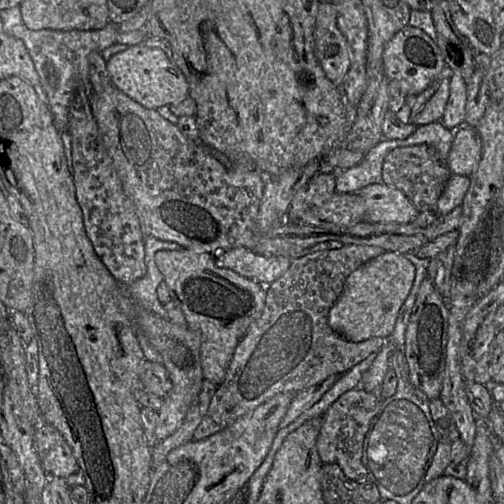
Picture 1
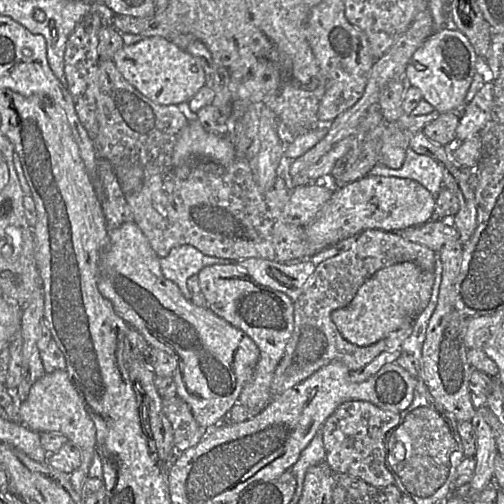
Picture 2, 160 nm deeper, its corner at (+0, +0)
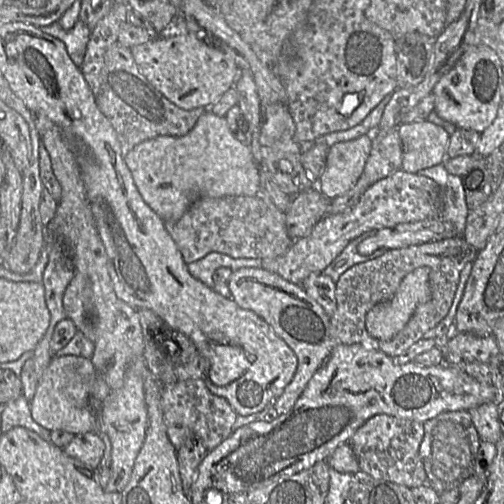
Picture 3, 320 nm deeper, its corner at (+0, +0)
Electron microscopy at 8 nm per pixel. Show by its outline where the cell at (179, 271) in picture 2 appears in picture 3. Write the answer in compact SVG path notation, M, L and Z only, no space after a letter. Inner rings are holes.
M212 252L202 259L187 264L189 273L206 286L214 286L213 275L218 268L226 267L233 271L243 267L261 267L261 259L255 258L233 258L225 254Z

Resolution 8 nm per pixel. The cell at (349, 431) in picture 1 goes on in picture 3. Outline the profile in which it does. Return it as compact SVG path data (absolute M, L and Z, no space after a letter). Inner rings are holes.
M378 414L367 420L354 433L348 444L353 449L361 472L375 479L414 488L427 484L426 472L419 456L423 436L421 421Z

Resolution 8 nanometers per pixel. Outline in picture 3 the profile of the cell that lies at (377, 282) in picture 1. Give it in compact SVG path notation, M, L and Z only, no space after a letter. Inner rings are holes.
M429 269L413 270L403 278L390 300L376 304L368 311L367 332L378 341L391 339L404 328L415 309L430 298Z

